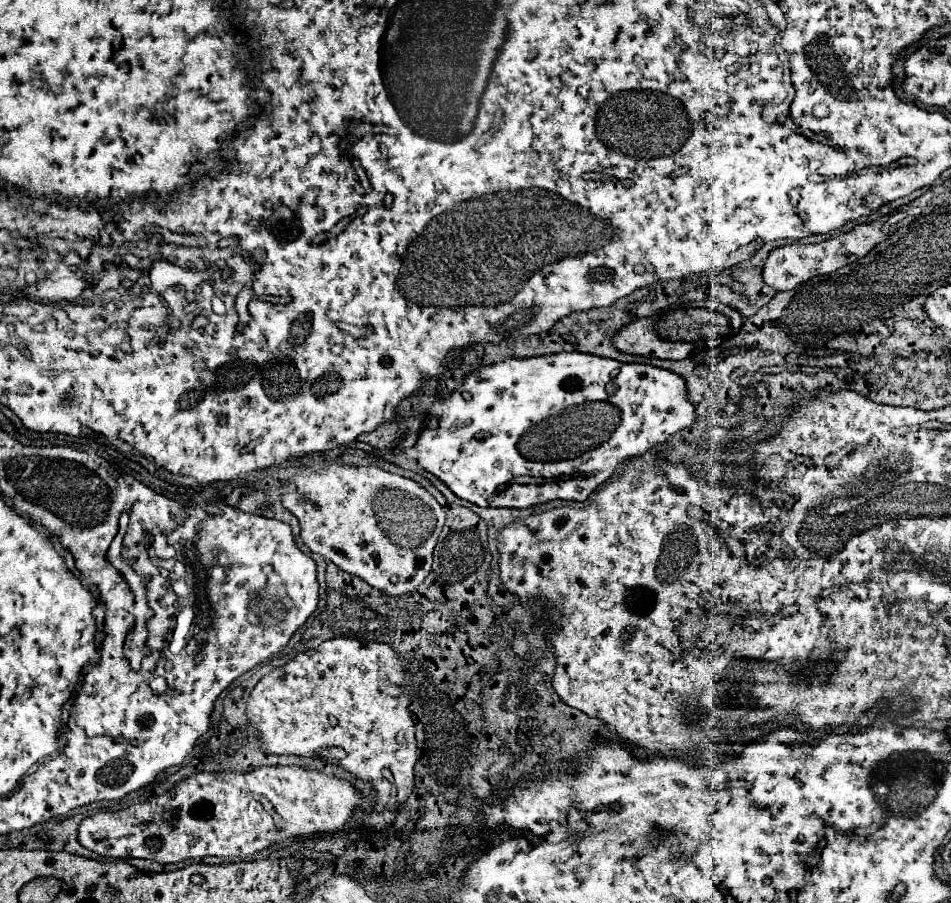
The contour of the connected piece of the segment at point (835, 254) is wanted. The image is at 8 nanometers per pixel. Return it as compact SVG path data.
M855 225L851 231L841 233L837 237L831 237L827 241L815 243L815 245L805 245L805 243L783 245L783 247L777 247L769 253L765 267L763 267L763 279L775 291L789 291L795 285L805 283L807 279L811 279L815 275L829 275L829 273L841 269L843 265L853 263L855 259L863 257L859 251L867 251L867 249L871 249L871 243L869 243L869 239L865 243L865 239L861 235L861 225L859 225L859 233L857 233L857 225Z

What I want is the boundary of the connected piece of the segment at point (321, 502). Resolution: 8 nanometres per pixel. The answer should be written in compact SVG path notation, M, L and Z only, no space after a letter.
M329 465L319 471L305 469L303 475L293 475L283 483L283 507L287 507L301 525L301 539L339 569L361 577L371 587L396 597L417 589L431 571L431 553L437 537L445 525L445 511L413 479L387 473L377 465L353 467L353 465Z

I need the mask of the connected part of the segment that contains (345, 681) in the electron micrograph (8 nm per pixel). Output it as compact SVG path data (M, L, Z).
M337 637L337 639L331 639L331 641L325 641L321 643L317 649L311 649L311 651L305 651L305 653L299 653L293 661L285 663L283 667L277 667L273 669L271 673L267 673L257 685L255 689L251 691L249 699L247 699L247 709L245 709L245 717L249 719L251 727L255 729L255 735L257 735L257 747L267 753L267 755L297 755L297 757L313 757L317 755L319 751L315 749L331 749L331 747L341 747L345 749L347 757L345 761L333 761L333 765L339 765L343 767L347 773L355 775L357 779L363 779L367 783L371 783L373 791L375 791L375 807L373 811L385 811L387 803L391 799L395 801L405 801L411 791L413 791L413 765L417 761L417 747L415 747L415 725L413 725L413 719L409 715L409 693L407 693L407 683L405 683L405 675L403 675L403 669L401 669L401 661L397 657L397 653L385 645L385 643L359 643L357 639L349 639L349 637Z

